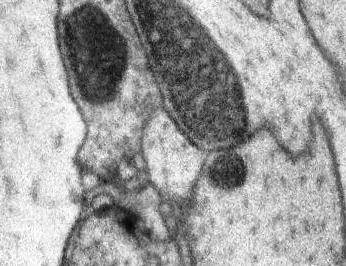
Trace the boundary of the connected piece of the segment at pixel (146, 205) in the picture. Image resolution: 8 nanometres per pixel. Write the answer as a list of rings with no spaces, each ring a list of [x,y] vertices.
[[[150,183],[137,192],[129,192],[122,187],[119,189],[122,193],[127,192],[119,200],[119,208],[134,213],[142,220],[149,238],[159,242],[171,238],[165,214],[160,211],[160,205],[163,203],[161,194]]]

